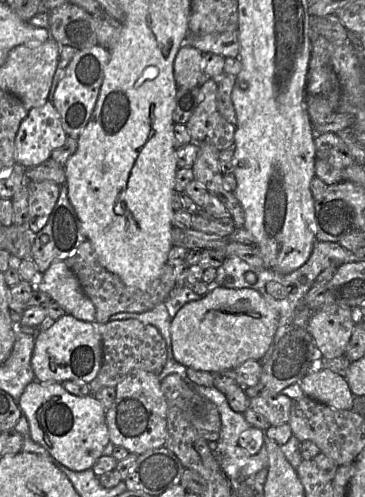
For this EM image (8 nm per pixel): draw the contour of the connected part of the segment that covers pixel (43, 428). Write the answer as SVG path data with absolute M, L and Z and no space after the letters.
M35 379L26 386L18 404L29 422L32 439L46 449L54 460L71 470L80 472L91 469L103 455L103 450L110 441L106 410L102 403L91 394L73 395L60 382L39 382Z

